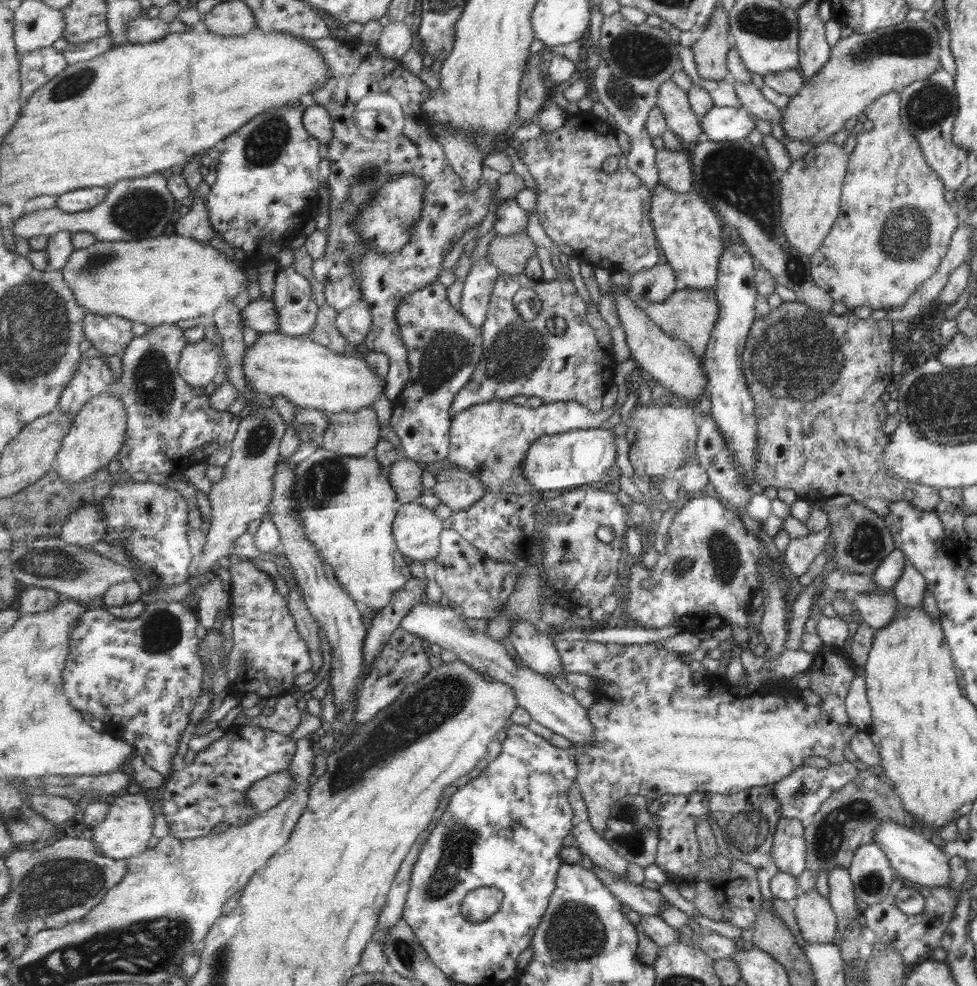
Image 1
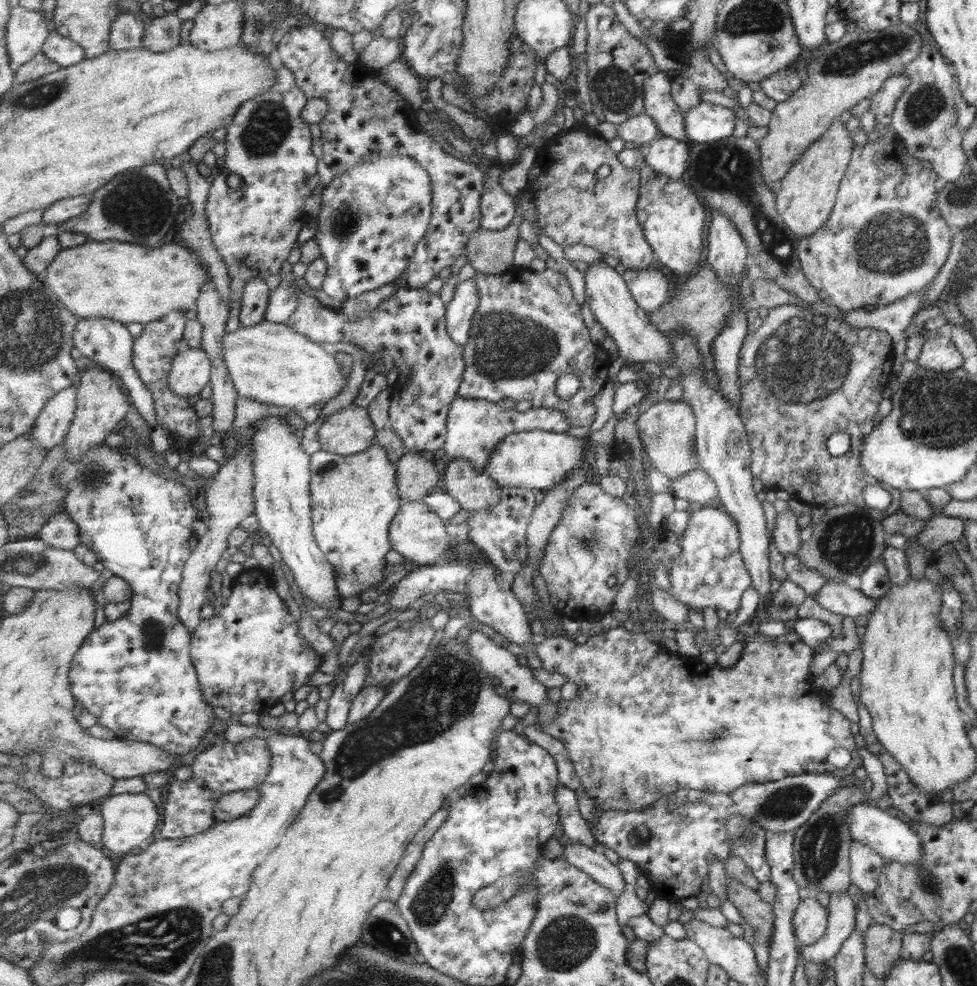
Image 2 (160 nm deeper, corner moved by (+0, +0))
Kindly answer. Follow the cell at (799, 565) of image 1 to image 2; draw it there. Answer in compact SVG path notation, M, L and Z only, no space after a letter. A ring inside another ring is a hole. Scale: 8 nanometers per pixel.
M789 510L783 513L775 513L771 540L783 556L784 554L797 556L797 550L802 543L799 540L799 528L795 523L796 517Z

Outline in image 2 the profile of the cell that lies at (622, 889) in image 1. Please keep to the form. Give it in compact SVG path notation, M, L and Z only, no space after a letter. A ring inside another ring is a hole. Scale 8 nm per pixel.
M569 842L564 846L563 857L573 866L590 874L597 882L609 887L617 896L621 896L625 890L625 878L619 870L619 866L613 864L602 851L589 846L583 846L579 842Z

